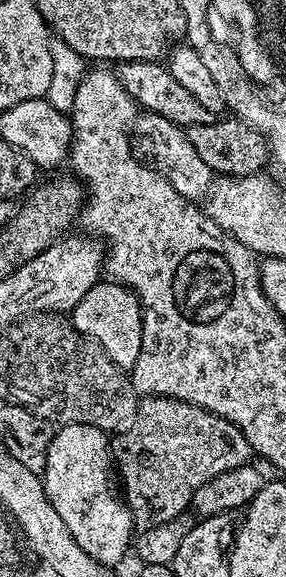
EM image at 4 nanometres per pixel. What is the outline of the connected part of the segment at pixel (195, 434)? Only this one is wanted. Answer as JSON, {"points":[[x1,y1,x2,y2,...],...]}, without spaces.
{"points":[[172,396,146,397,140,403,133,426,118,433,110,441,110,446,113,464,121,481,121,492,127,501,127,509,131,512,132,525,143,534,153,530,153,526,180,519,186,513,183,511,191,508,193,494,197,494,197,490,201,490,201,486,205,486,209,478,217,478,217,474,240,468,253,456,251,444,245,434,241,434,241,430,233,426,233,422,205,410,200,404,175,400]]}

